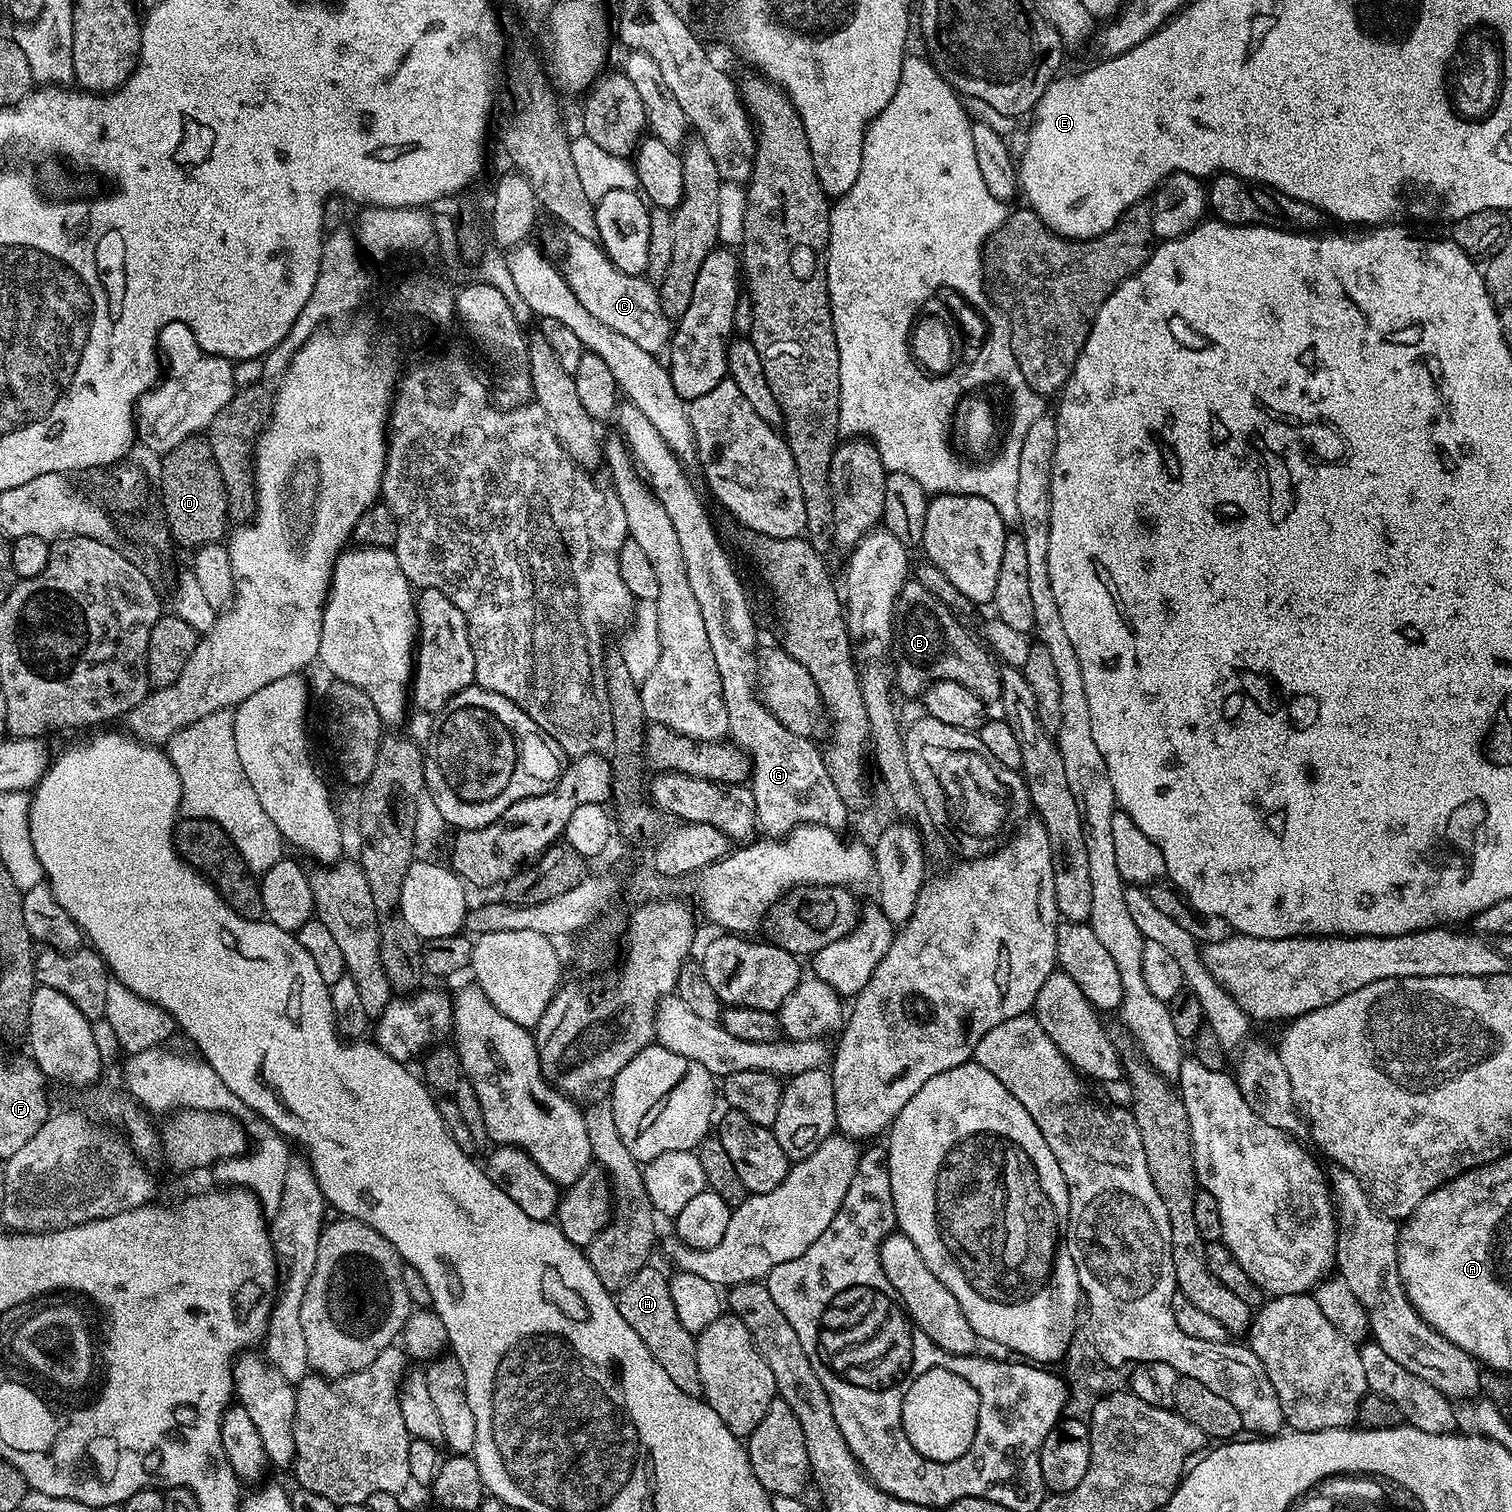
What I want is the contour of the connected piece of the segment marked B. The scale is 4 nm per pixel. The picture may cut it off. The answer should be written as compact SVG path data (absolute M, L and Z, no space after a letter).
M914 578L904 583L896 596L890 645L892 664L896 667L894 684L899 695L901 692L904 698L916 698L933 681L953 680L973 691L982 701L999 701L1000 668L997 661L989 654L985 645L979 639L976 641L952 616L955 616L953 609L930 594L926 586L922 586Z

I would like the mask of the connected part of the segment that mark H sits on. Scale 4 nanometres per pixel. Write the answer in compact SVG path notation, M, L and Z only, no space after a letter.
M646 1266L622 1286L615 1297L618 1310L626 1323L634 1329L634 1334L646 1342L646 1350L654 1354L658 1366L670 1374L674 1386L682 1390L682 1394L700 1396L704 1387L698 1378L698 1362L696 1361L696 1336L678 1322L678 1314L674 1311L674 1301L670 1299L669 1277L663 1276L653 1266Z

